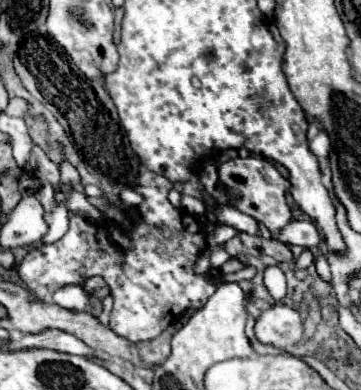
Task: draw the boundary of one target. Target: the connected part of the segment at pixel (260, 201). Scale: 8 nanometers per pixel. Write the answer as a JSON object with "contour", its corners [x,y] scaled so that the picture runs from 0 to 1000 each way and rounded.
{"contour":[[[726,400],[648,405],[648,410],[609,421],[604,446],[609,446],[609,467],[643,497],[643,523],[665,544],[731,569],[753,600],[770,600],[809,564],[809,544],[792,513],[792,497],[803,487],[803,462],[787,456],[748,410]]]}

